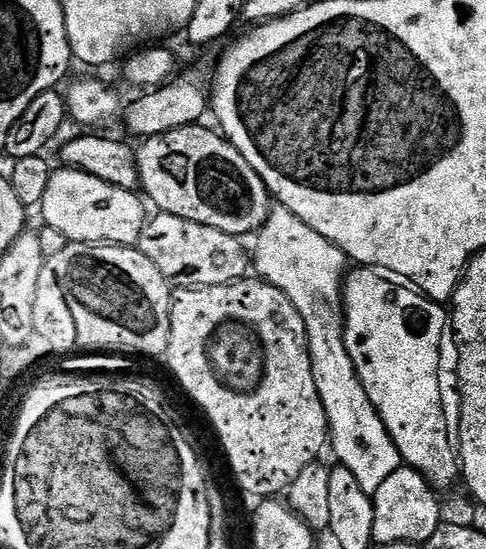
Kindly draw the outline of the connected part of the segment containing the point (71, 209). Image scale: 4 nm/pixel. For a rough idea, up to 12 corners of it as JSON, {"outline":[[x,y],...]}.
{"outline":[[58,168],[41,221],[67,243],[134,246],[135,191]]}

